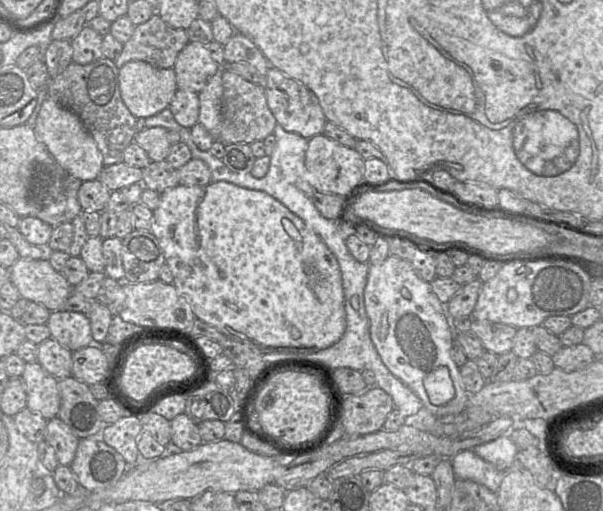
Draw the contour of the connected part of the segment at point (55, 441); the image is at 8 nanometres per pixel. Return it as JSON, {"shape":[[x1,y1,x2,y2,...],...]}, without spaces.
{"shape":[[59,417,48,420,45,441,55,450,59,465,72,464,80,439]]}

